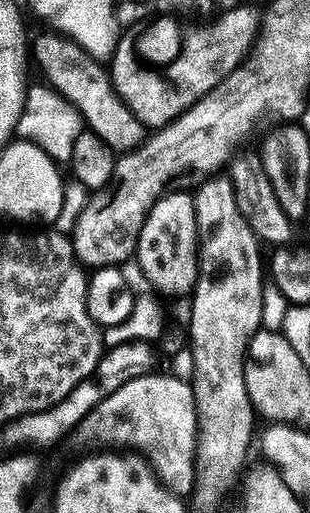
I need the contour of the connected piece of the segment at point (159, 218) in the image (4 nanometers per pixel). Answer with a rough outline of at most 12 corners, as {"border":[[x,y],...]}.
{"border":[[158,199],[139,234],[137,260],[161,291],[199,279],[195,200]]}

